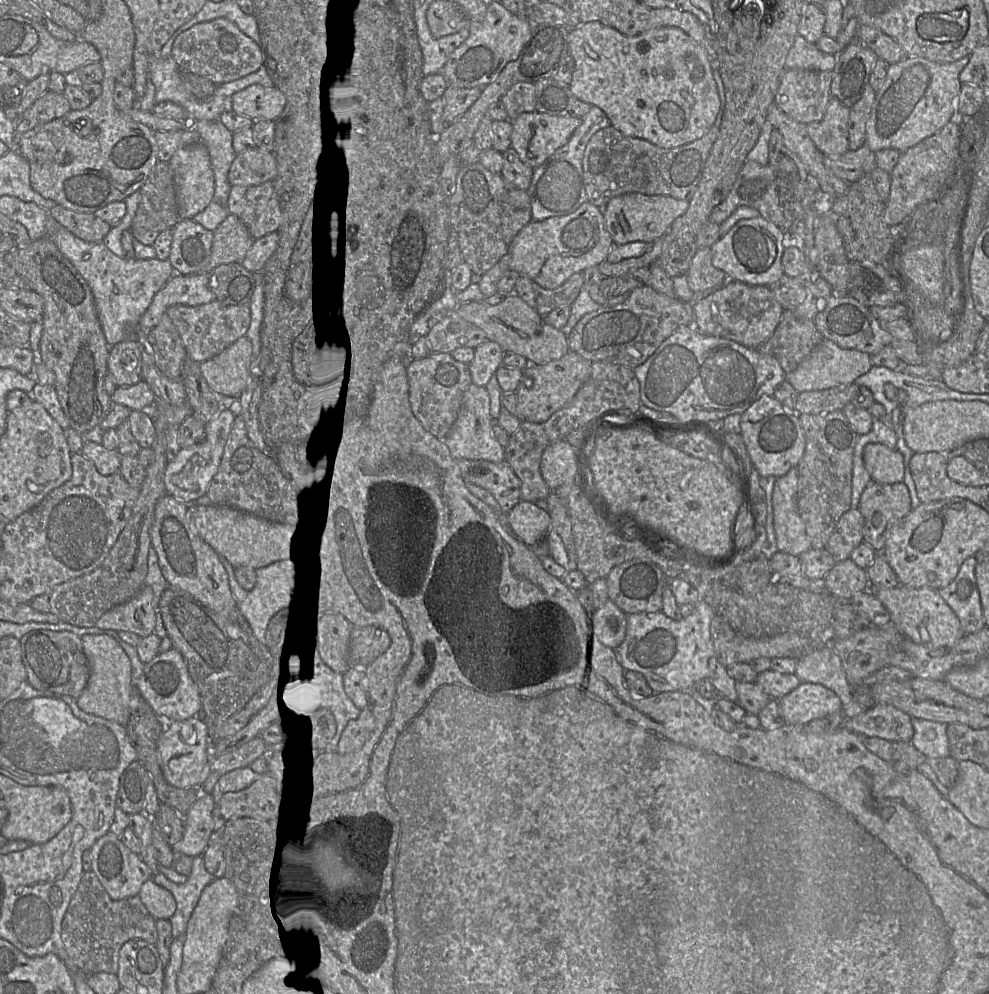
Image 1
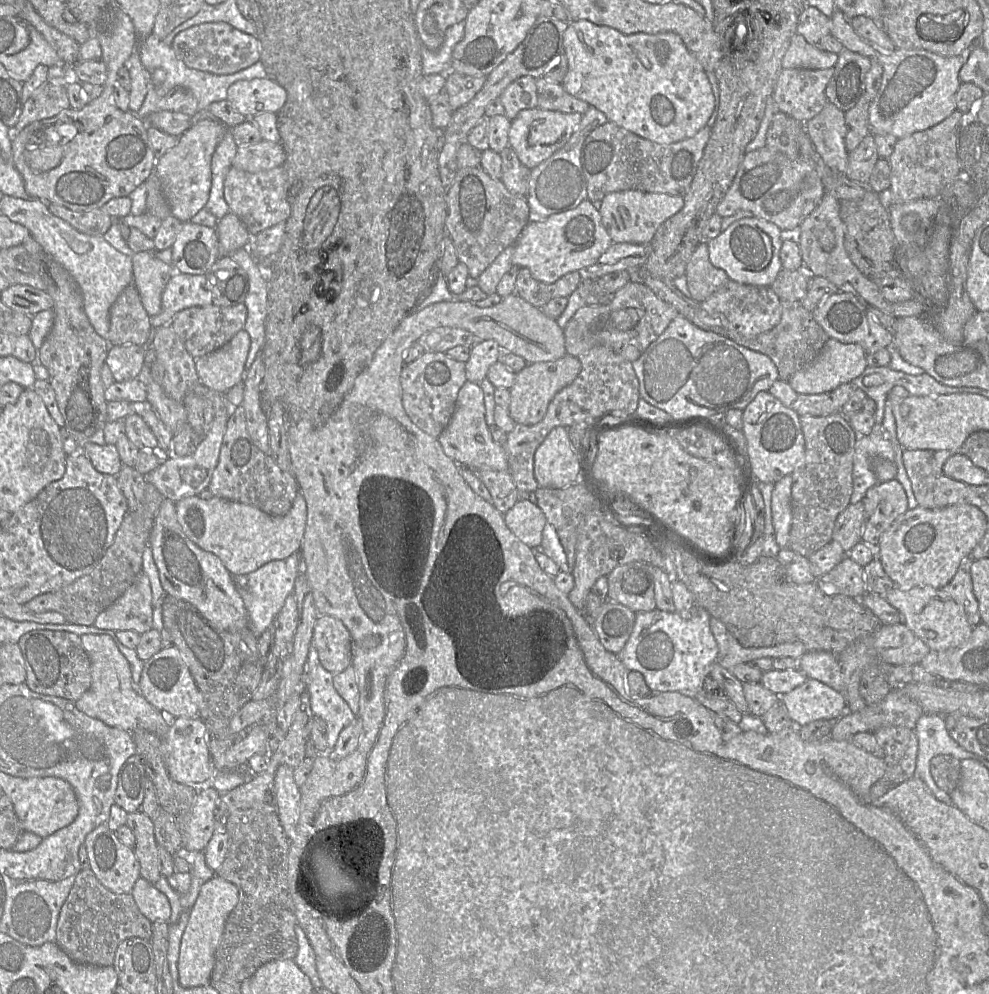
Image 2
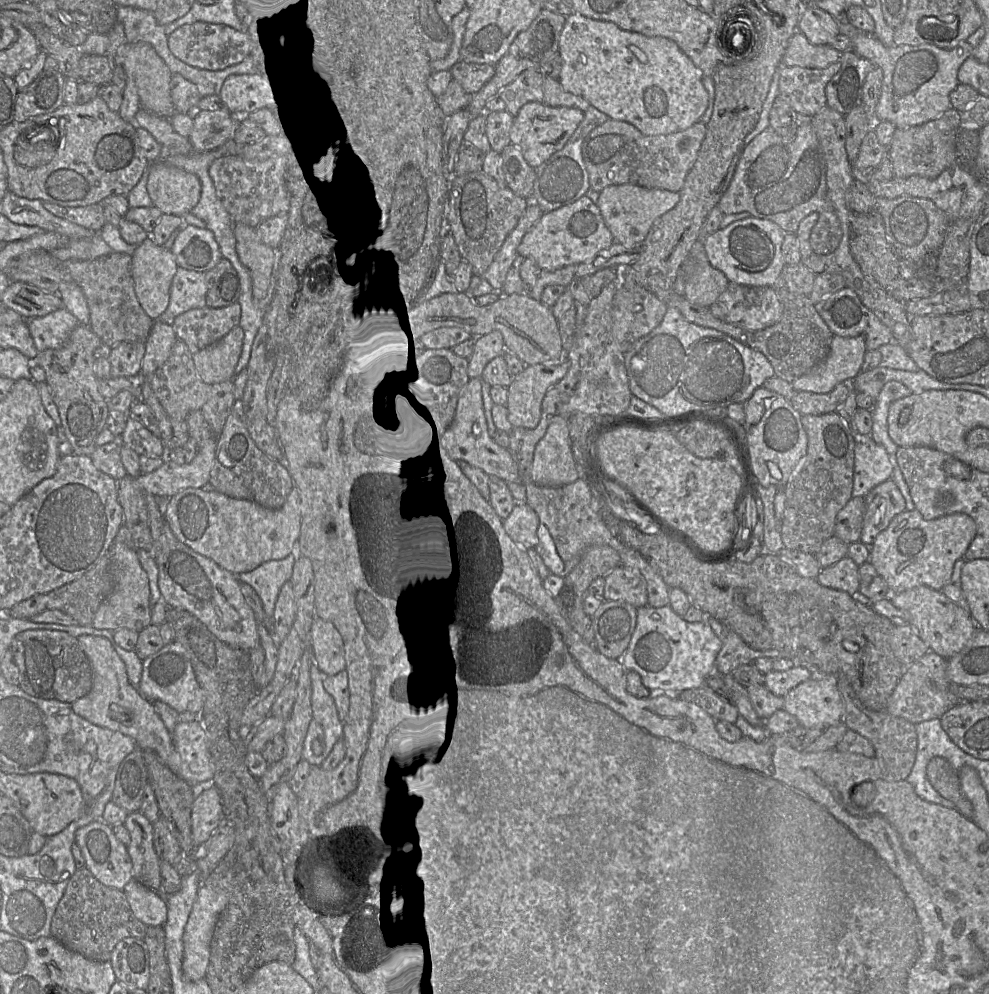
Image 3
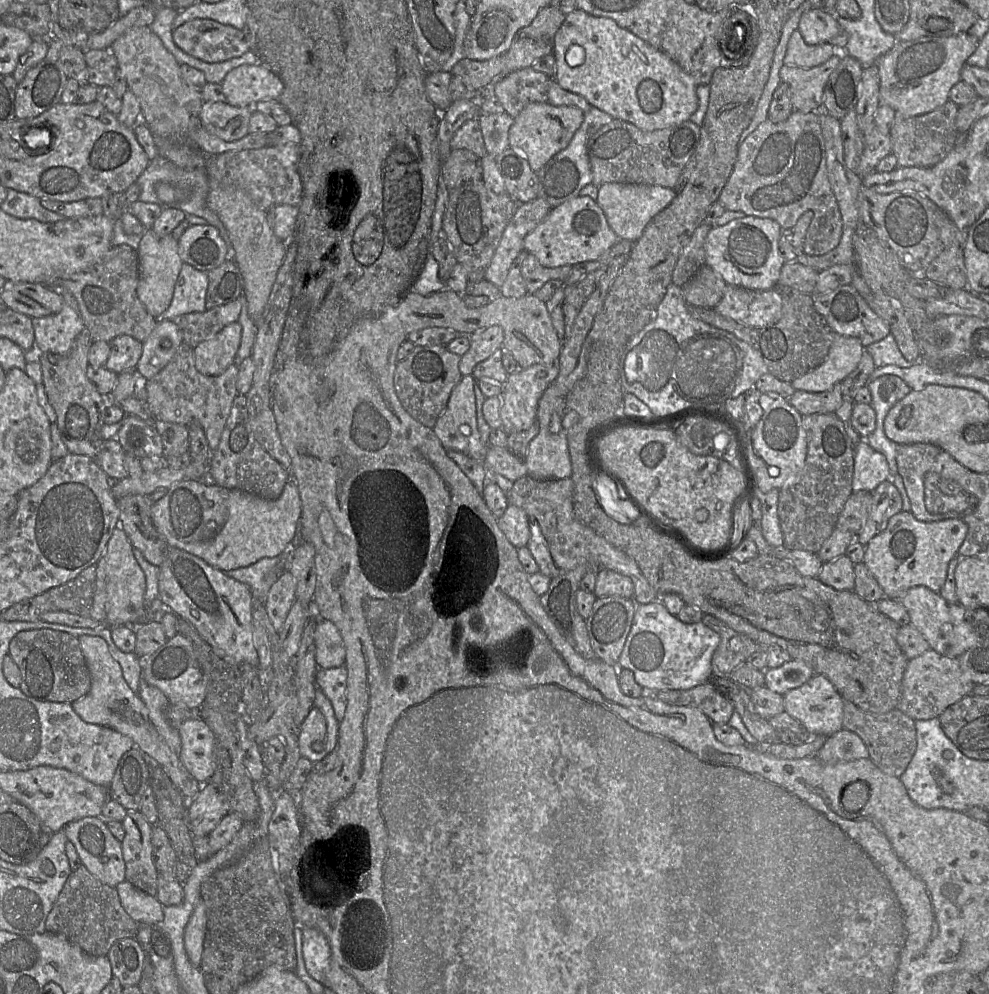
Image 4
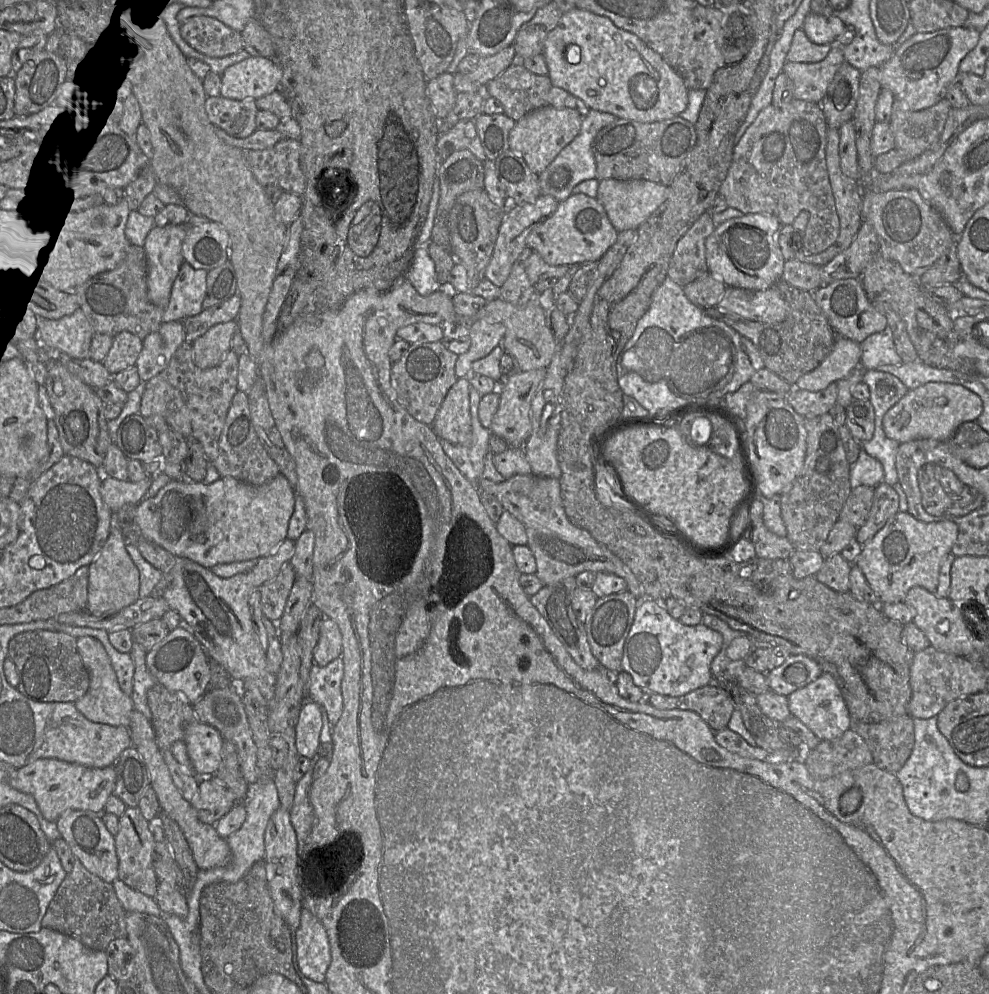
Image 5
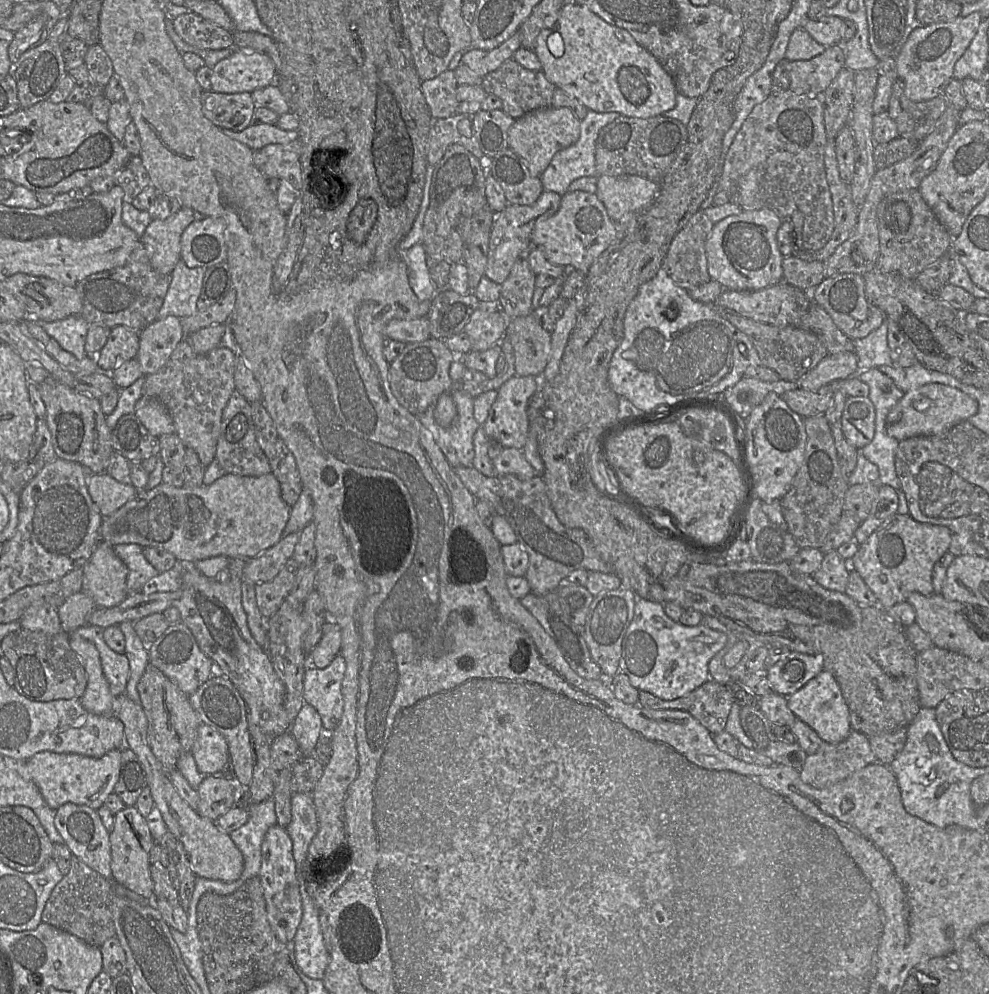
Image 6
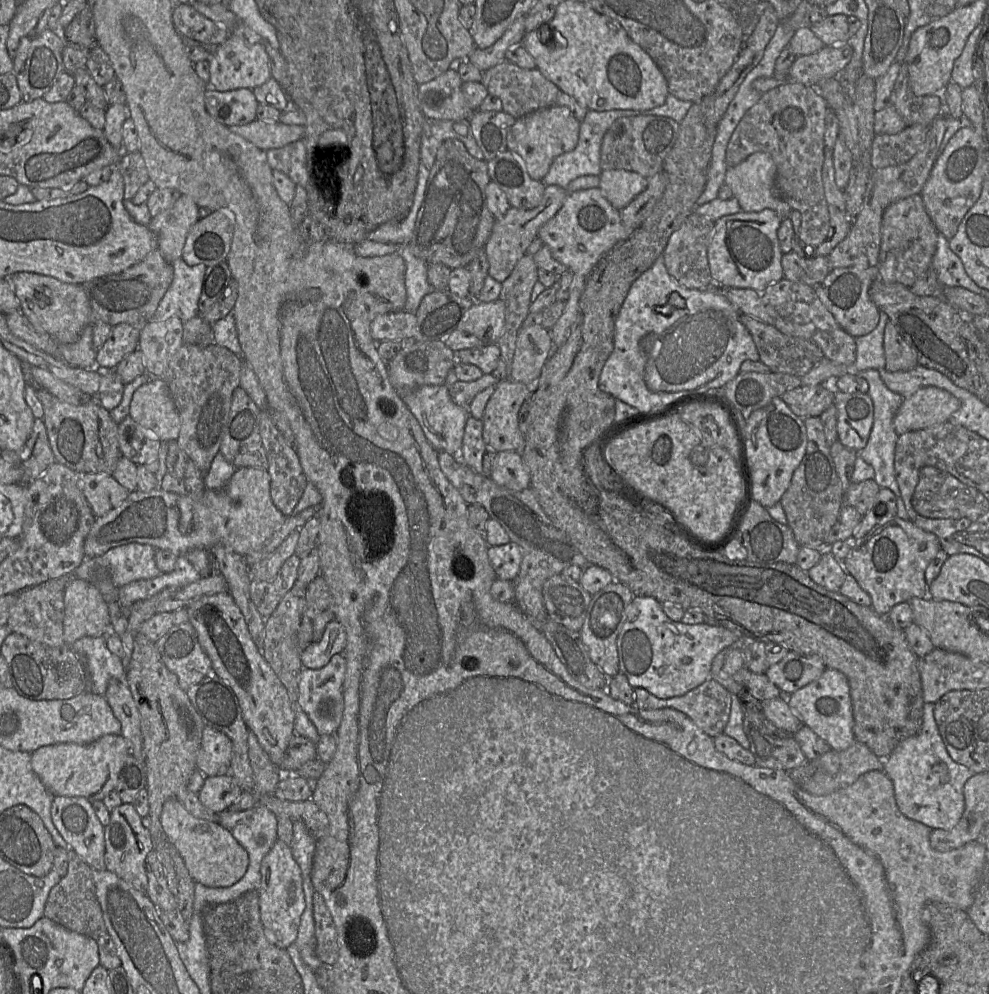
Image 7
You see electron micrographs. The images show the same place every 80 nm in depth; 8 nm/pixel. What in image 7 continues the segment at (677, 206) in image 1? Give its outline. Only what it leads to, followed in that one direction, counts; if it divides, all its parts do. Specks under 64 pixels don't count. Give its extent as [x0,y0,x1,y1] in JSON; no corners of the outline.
[599,170,647,209]

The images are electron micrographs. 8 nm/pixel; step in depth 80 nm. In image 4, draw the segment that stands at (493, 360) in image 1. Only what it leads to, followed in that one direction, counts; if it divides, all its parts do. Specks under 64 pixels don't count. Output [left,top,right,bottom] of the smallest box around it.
[459,325,504,376]

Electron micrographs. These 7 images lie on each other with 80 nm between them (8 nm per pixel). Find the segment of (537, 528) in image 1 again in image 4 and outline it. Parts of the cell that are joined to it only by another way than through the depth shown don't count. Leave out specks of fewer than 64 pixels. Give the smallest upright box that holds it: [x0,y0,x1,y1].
[498,504,531,549]

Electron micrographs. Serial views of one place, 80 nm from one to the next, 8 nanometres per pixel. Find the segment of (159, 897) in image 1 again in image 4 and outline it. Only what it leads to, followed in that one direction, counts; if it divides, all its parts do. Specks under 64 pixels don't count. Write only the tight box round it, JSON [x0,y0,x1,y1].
[115,881,164,925]

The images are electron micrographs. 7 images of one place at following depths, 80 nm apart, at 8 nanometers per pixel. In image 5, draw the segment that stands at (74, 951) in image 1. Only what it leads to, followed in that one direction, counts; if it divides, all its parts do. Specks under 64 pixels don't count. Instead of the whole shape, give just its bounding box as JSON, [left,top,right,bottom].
[42,859,126,951]

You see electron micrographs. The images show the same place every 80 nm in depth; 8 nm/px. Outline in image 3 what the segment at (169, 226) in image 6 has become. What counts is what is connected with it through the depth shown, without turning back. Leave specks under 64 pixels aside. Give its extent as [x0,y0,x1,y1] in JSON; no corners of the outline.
[132,235,178,321]

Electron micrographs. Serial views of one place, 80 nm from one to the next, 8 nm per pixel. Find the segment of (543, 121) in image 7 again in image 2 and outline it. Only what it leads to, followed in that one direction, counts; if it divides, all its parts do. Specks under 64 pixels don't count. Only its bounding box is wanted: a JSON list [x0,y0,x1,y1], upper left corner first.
[508,107,583,170]

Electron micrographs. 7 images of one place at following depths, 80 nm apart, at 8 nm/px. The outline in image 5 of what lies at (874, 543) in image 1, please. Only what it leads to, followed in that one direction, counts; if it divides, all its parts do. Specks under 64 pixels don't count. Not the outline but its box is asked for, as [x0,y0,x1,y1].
[855,482,899,545]

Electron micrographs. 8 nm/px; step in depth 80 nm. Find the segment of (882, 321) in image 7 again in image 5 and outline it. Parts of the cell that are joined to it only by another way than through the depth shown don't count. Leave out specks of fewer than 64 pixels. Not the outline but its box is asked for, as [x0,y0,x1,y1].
[860,326,903,370]

